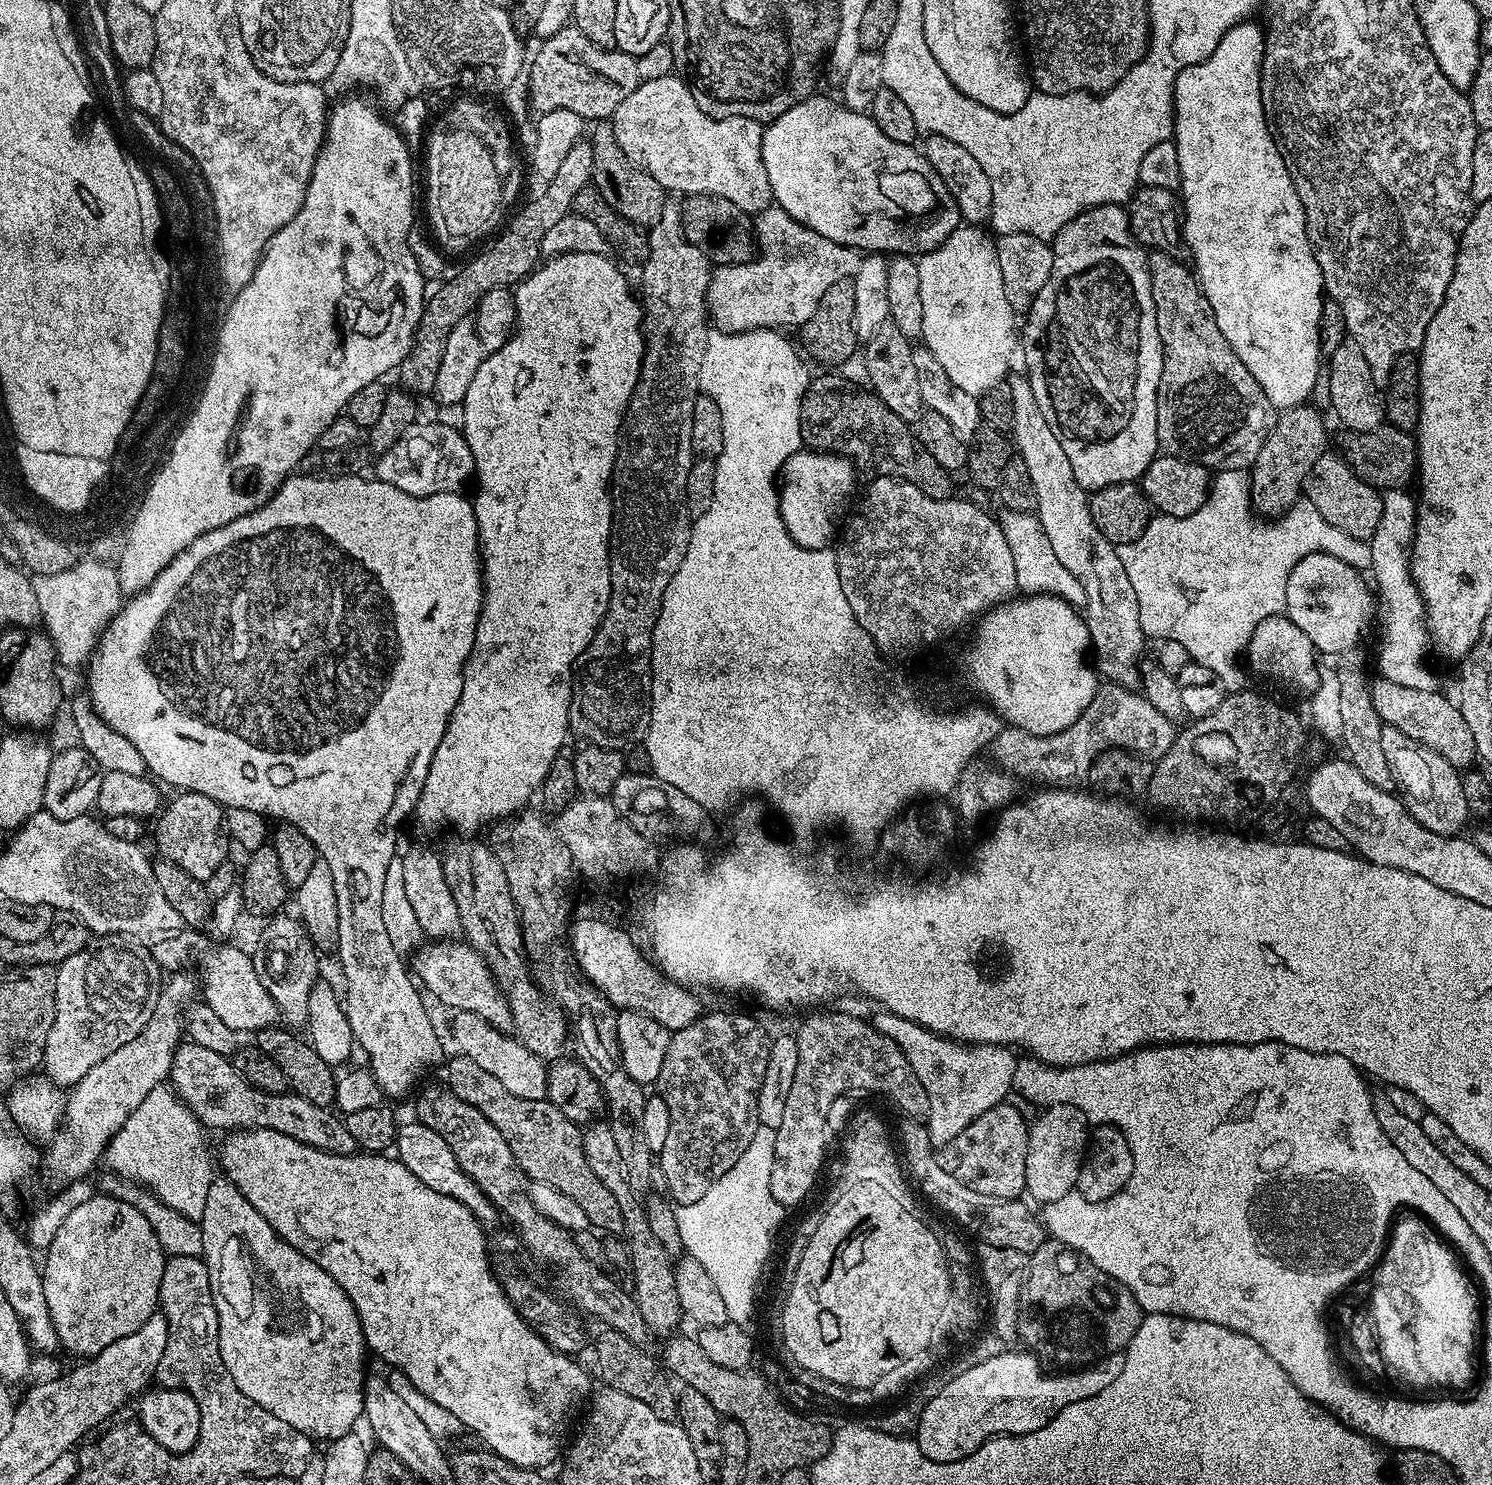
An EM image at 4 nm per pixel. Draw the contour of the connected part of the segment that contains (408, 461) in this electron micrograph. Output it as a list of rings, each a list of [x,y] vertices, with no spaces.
[[[423,422],[412,424],[410,430],[406,430],[406,434],[402,434],[402,438],[398,438],[398,442],[394,442],[391,450],[379,453],[377,460],[380,461],[376,464],[375,479],[386,482],[390,486],[398,486],[398,490],[411,496],[460,492],[463,489],[463,484],[467,480],[469,483],[476,471],[474,454],[466,442],[463,431],[459,427],[451,428],[448,424],[423,424]]]

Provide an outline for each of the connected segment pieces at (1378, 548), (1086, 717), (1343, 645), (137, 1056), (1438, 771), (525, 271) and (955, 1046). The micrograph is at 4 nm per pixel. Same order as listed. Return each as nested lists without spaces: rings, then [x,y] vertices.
[[[1389,488],[1383,493],[1382,518],[1378,522],[1378,530],[1374,530],[1372,539],[1371,575],[1376,575],[1374,588],[1378,593],[1378,624],[1380,620],[1380,653],[1376,656],[1376,664],[1380,667],[1379,675],[1390,682],[1398,682],[1398,686],[1410,686],[1414,690],[1437,691],[1436,676],[1424,665],[1424,655],[1430,649],[1430,637],[1424,611],[1424,599],[1412,581],[1410,553],[1412,539],[1416,533],[1416,500],[1408,497],[1405,489]]]
[[[1104,682],[1097,687],[1090,706],[1066,730],[1049,736],[1030,734],[1025,728],[1006,726],[990,745],[997,765],[1021,780],[1037,780],[1040,786],[1080,786],[1088,771],[1097,767],[1102,753],[1111,748],[1134,750],[1135,755],[1155,762],[1176,741],[1177,725],[1162,710],[1154,710],[1139,691]]]
[[[1325,552],[1302,558],[1302,562],[1290,570],[1284,612],[1310,638],[1317,653],[1339,657],[1340,653],[1357,647],[1361,643],[1360,635],[1371,620],[1373,623],[1374,592],[1369,581],[1367,584],[1360,576],[1363,575],[1352,565]]]
[[[184,970],[173,971],[169,976],[172,977],[167,977],[161,987],[160,1000],[142,1034],[126,1042],[126,1046],[118,1046],[114,1054],[106,1054],[102,1062],[90,1066],[79,1082],[71,1085],[64,1102],[64,1119],[55,1136],[47,1141],[48,1153],[42,1156],[42,1164],[59,1182],[85,1179],[99,1160],[101,1163],[109,1141],[150,1090],[161,1087],[171,1077],[172,1056],[182,1043],[182,1006],[195,997],[195,992],[197,995],[198,980],[187,976]]]
[[[1386,724],[1382,730],[1382,751],[1386,753],[1386,762],[1390,762],[1392,776],[1396,779],[1396,788],[1412,816],[1426,830],[1434,830],[1443,836],[1454,836],[1460,827],[1470,820],[1466,797],[1462,794],[1461,773],[1442,754],[1428,748],[1422,742],[1414,742],[1402,730],[1392,724]]]
[[[591,139],[576,140],[566,153],[565,160],[559,164],[558,174],[554,174],[554,178],[543,185],[544,193],[534,197],[525,208],[518,209],[516,217],[509,222],[508,229],[506,224],[485,252],[478,253],[457,276],[449,275],[439,285],[441,288],[425,299],[422,318],[416,327],[416,338],[408,351],[408,357],[401,362],[398,369],[400,380],[404,383],[401,385],[407,391],[421,394],[420,392],[431,393],[435,389],[438,362],[442,362],[442,353],[446,351],[446,338],[450,330],[458,326],[458,322],[469,319],[470,313],[480,303],[481,296],[495,288],[511,289],[524,277],[532,275],[542,260],[542,237],[572,212],[572,200],[591,185],[593,170],[594,150]]]
[[[887,1010],[877,1011],[876,1029],[890,1038],[906,1054],[906,1062],[918,1074],[918,1082],[926,1086],[930,1110],[926,1121],[929,1144],[939,1150],[949,1144],[974,1120],[994,1106],[1005,1103],[1013,1091],[1014,1070],[1018,1063],[1013,1049],[1008,1046],[986,1044],[965,1046],[946,1036],[937,1036],[921,1024],[910,1022]]]

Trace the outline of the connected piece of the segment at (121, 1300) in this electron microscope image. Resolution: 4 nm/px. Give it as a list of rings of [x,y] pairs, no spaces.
[[[93,1194],[86,1202],[82,1202],[82,1206],[74,1206],[74,1210],[70,1210],[66,1214],[66,1222],[62,1222],[62,1226],[58,1226],[58,1230],[54,1234],[54,1238],[49,1242],[46,1249],[48,1257],[42,1260],[42,1275],[44,1278],[44,1293],[46,1294],[46,1306],[50,1310],[50,1318],[54,1324],[56,1337],[60,1339],[60,1348],[63,1351],[73,1352],[78,1358],[91,1358],[99,1354],[100,1351],[110,1346],[112,1342],[116,1342],[120,1338],[125,1338],[128,1334],[134,1333],[142,1326],[147,1319],[158,1312],[160,1303],[160,1283],[162,1282],[162,1270],[166,1253],[164,1247],[158,1242],[158,1238],[154,1234],[154,1230],[150,1226],[148,1219],[137,1210],[135,1204],[127,1204],[111,1194]]]

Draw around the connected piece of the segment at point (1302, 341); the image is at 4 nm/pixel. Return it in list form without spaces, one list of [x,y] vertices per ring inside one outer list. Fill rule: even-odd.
[[[1241,22],[1235,24],[1227,34],[1222,38],[1222,42],[1218,42],[1218,47],[1214,50],[1214,54],[1210,54],[1210,58],[1206,58],[1202,62],[1198,62],[1194,66],[1186,66],[1176,75],[1176,82],[1172,85],[1172,110],[1174,113],[1174,141],[1178,150],[1178,165],[1181,170],[1180,184],[1178,187],[1179,195],[1182,197],[1184,205],[1184,231],[1182,233],[1183,243],[1188,244],[1188,248],[1192,251],[1191,263],[1194,265],[1194,271],[1197,280],[1200,282],[1200,288],[1204,291],[1204,296],[1210,302],[1210,310],[1214,310],[1214,318],[1218,322],[1218,330],[1222,330],[1222,334],[1226,334],[1226,342],[1230,342],[1230,346],[1234,350],[1234,354],[1238,354],[1238,358],[1242,358],[1242,366],[1246,366],[1246,370],[1250,370],[1250,374],[1254,374],[1254,378],[1258,382],[1258,386],[1262,386],[1262,390],[1266,394],[1266,398],[1271,402],[1277,410],[1287,410],[1296,408],[1298,405],[1305,403],[1311,397],[1314,390],[1314,382],[1318,370],[1322,367],[1322,357],[1320,355],[1320,315],[1322,314],[1322,306],[1324,305],[1326,296],[1324,290],[1324,279],[1322,278],[1322,270],[1318,266],[1318,258],[1314,254],[1312,244],[1308,240],[1308,227],[1304,221],[1304,207],[1298,198],[1298,190],[1294,186],[1294,182],[1290,178],[1290,170],[1286,166],[1286,162],[1282,158],[1282,154],[1276,145],[1276,137],[1272,135],[1271,128],[1268,127],[1268,119],[1264,113],[1262,106],[1262,94],[1260,93],[1260,64],[1264,61],[1264,33],[1265,29],[1260,28],[1253,22]]]

